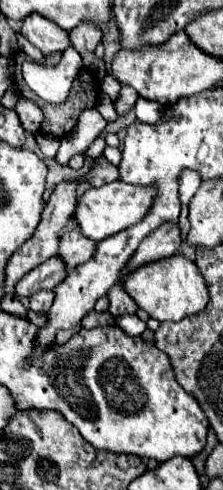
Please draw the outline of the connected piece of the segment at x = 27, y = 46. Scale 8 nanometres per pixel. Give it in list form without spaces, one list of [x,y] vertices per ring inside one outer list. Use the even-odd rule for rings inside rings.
[[[17,35],[17,37],[19,37],[19,47],[21,47],[21,49],[23,49],[35,63],[43,63],[45,55],[41,55],[41,53],[39,53],[27,39],[23,39],[23,35]]]

